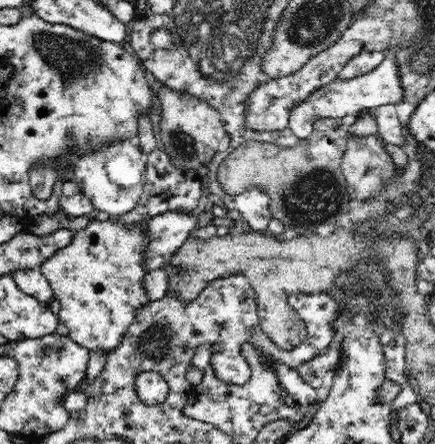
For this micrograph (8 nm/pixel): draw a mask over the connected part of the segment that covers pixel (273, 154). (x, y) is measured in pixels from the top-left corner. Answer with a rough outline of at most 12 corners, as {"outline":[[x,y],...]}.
{"outline":[[320,120],[294,148],[248,141],[217,181],[230,196],[270,195],[299,236],[351,206],[348,131]]}

